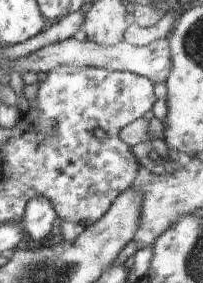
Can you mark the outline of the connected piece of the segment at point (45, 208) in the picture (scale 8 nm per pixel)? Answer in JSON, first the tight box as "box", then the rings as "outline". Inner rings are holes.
{"box":[21,196,58,241],"outline":[[[35,196],[26,203],[21,223],[28,237],[39,241],[51,234],[53,225],[57,225],[58,221],[51,201],[45,196]]]}

